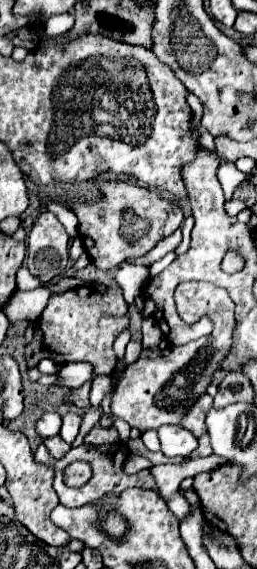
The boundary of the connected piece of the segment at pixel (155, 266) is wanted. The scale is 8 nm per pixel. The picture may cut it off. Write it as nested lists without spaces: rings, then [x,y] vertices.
[[[170,252],[160,260],[154,262],[150,266],[150,278],[158,276],[158,274],[160,274],[160,272],[162,272],[165,268],[167,268],[175,260],[176,257],[177,255],[174,252]]]

